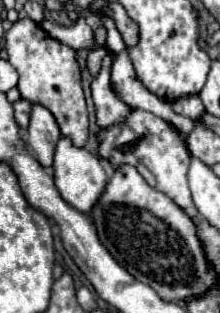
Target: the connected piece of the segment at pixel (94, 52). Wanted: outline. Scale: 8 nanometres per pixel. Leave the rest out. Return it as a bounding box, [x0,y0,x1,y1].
[87,45,109,77]

